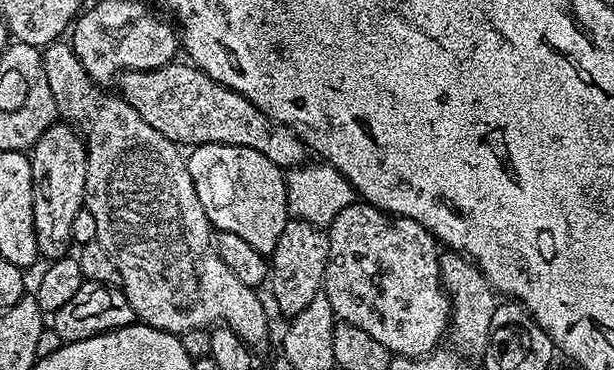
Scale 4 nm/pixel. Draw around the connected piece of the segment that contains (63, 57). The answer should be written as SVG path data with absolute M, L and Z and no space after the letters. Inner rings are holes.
M67 41L51 42L43 47L42 53L56 113L80 131L88 149L84 209L94 216L94 225L98 227L96 241L108 248L114 264L118 264L120 286L137 319L143 325L177 336L190 328L228 326L242 336L247 346L259 348L268 338L264 302L255 289L238 280L216 251L214 227L198 200L185 151L162 136L158 128L150 128L119 93L107 94L107 89L101 88L82 68L82 60L78 60Z

